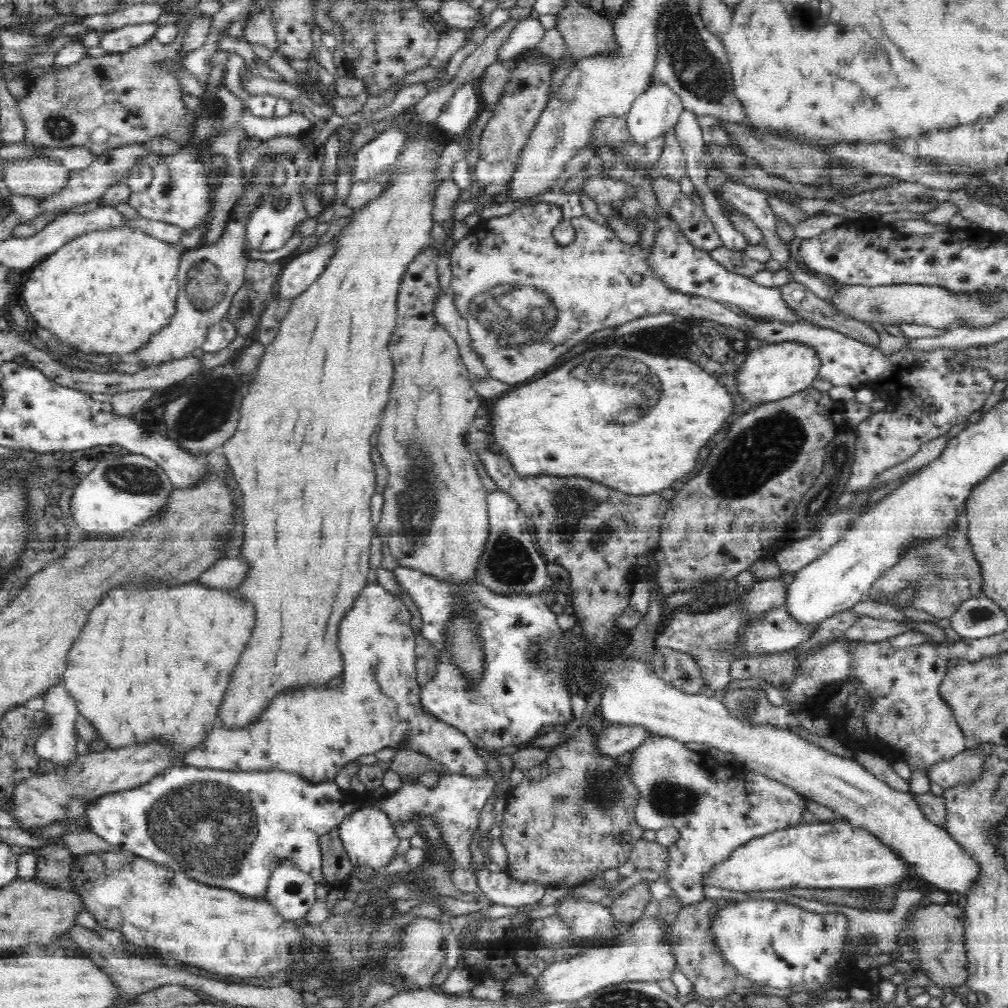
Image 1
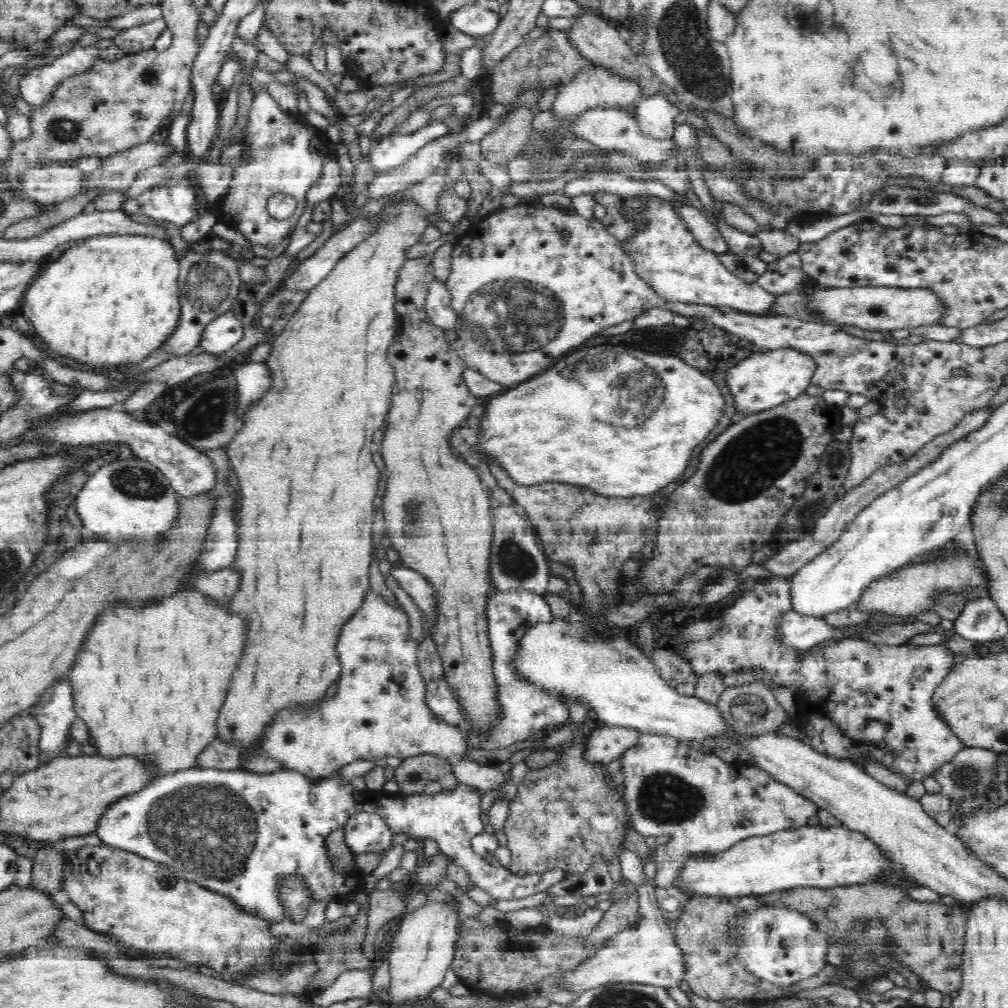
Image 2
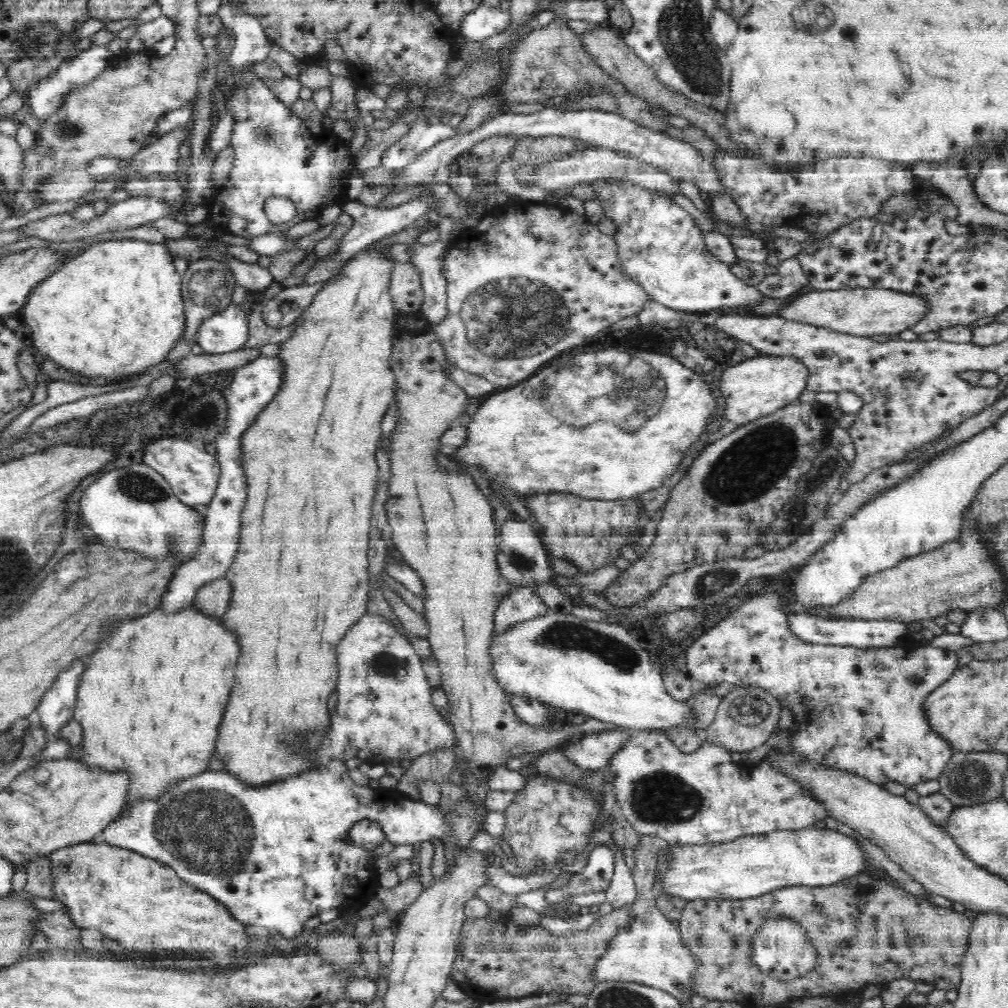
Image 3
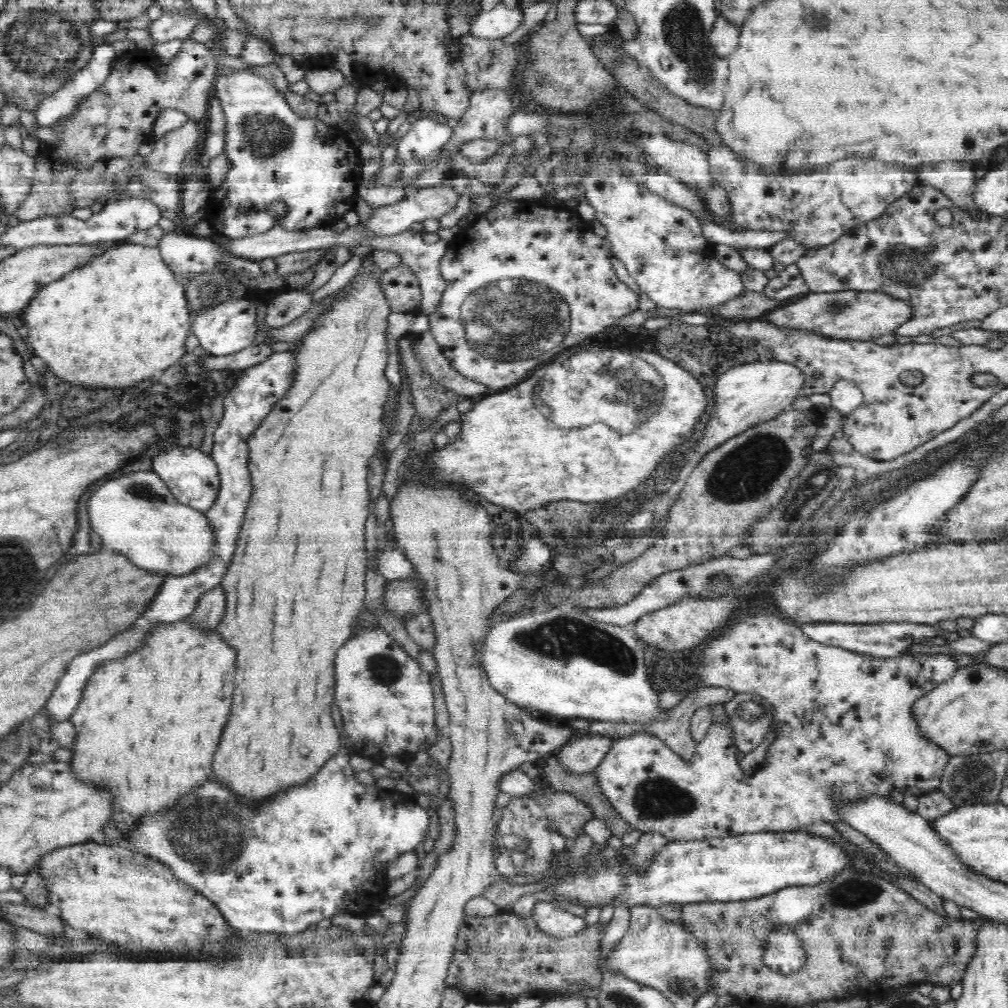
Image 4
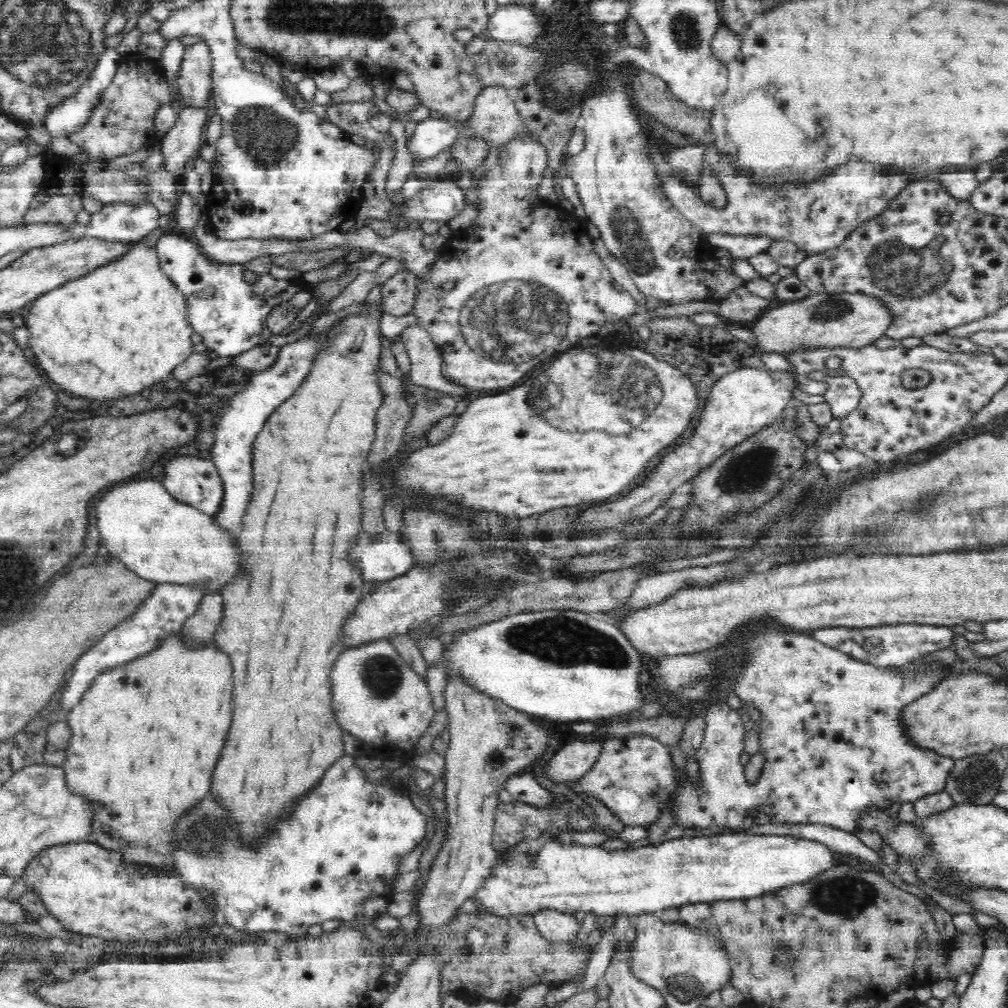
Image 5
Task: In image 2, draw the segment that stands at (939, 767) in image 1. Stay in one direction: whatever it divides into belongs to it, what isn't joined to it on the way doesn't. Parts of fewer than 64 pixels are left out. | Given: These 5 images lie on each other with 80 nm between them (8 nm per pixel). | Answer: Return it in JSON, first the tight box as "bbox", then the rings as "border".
{"bbox":[933,747,997,804],"border":[[[966,747],[946,763],[933,777],[941,786],[940,793],[953,804],[960,799],[985,795],[997,779],[997,753],[976,747]]]}

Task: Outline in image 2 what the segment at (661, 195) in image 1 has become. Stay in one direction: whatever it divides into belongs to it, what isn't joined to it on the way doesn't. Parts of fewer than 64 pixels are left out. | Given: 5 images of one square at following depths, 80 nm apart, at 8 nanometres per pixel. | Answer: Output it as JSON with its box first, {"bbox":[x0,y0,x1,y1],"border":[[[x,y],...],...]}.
{"bbox":[674,203,730,254],"border":[[[690,203],[674,205],[680,211],[680,215],[686,221],[686,225],[688,225],[702,248],[711,250],[716,254],[724,254],[726,251],[730,251],[717,226],[710,222],[702,211],[692,207]]]}

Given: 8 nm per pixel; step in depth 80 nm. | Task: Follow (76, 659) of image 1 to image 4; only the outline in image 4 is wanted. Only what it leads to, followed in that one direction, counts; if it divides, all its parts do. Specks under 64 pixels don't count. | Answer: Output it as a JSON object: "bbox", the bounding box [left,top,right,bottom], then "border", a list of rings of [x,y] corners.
{"bbox":[69,617,235,842],"border":[[[188,617],[181,621],[168,624],[158,623],[151,633],[146,637],[145,643],[134,649],[129,655],[122,658],[110,659],[101,662],[97,669],[91,674],[77,708],[69,718],[76,727],[76,740],[74,742],[74,760],[72,760],[71,776],[83,784],[89,784],[95,790],[103,790],[111,798],[111,818],[103,826],[100,837],[112,839],[115,842],[122,838],[127,839],[127,834],[135,827],[135,822],[146,813],[157,813],[165,808],[170,808],[176,798],[192,790],[194,786],[202,784],[213,772],[213,756],[217,752],[218,743],[224,732],[224,724],[229,720],[232,707],[232,690],[234,690],[235,678],[235,652],[230,646],[226,646],[222,638],[219,638],[216,630],[214,632],[199,632],[191,626]]]}

